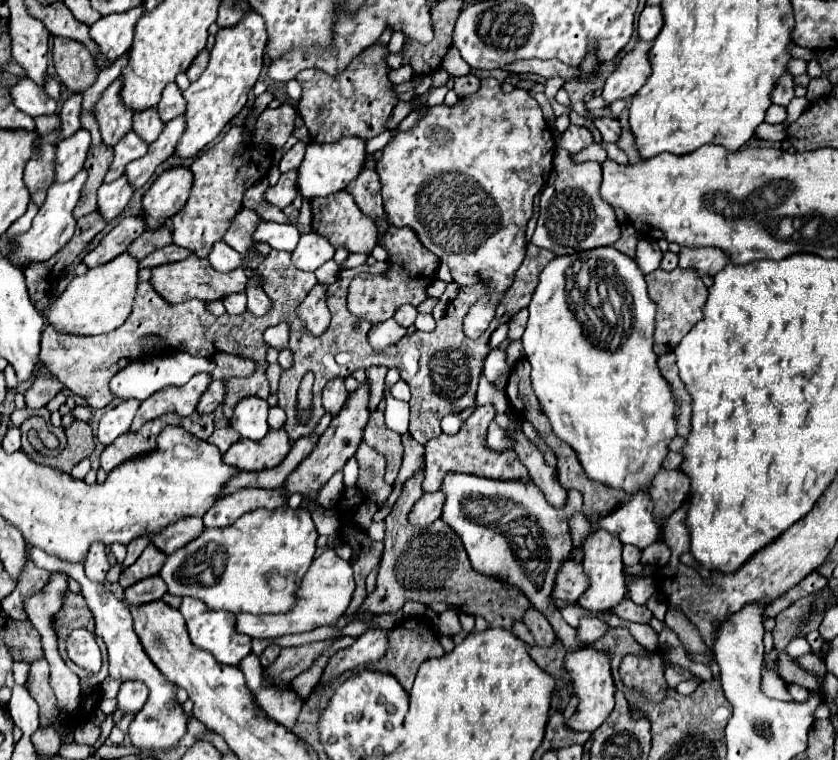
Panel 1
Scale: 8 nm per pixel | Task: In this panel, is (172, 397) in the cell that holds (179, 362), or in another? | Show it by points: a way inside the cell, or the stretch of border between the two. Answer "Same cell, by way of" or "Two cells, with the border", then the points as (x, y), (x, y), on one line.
Two cells, with the border (140, 401), (145, 401), (149, 396), (159, 392), (159, 390), (164, 390), (168, 387), (184, 386), (195, 374), (210, 374)

